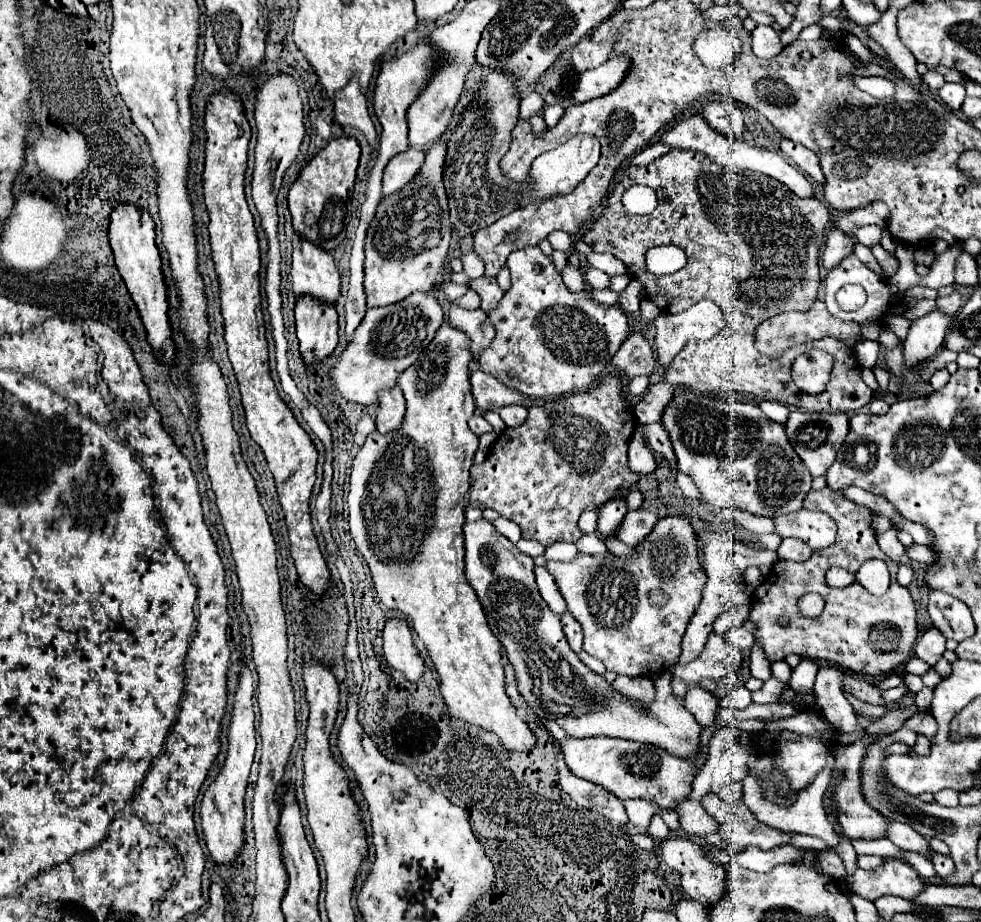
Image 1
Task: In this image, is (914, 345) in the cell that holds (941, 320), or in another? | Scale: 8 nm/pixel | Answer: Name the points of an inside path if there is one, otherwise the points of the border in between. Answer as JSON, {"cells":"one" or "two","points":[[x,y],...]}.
{"cells":"one","points":[[930,332]]}

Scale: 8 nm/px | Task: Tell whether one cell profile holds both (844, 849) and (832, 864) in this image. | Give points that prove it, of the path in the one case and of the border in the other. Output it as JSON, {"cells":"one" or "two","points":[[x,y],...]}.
{"cells":"two","points":[[835,849],[839,853],[839,856],[843,859],[843,864],[845,865],[846,871],[848,873]]}

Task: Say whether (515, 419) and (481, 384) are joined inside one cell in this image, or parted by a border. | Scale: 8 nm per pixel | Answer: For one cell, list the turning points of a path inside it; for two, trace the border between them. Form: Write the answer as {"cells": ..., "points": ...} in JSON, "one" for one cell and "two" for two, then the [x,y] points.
{"cells":"two","points":[[497,410],[499,408],[502,408],[503,406],[515,404],[525,405],[526,407],[528,407]]}

